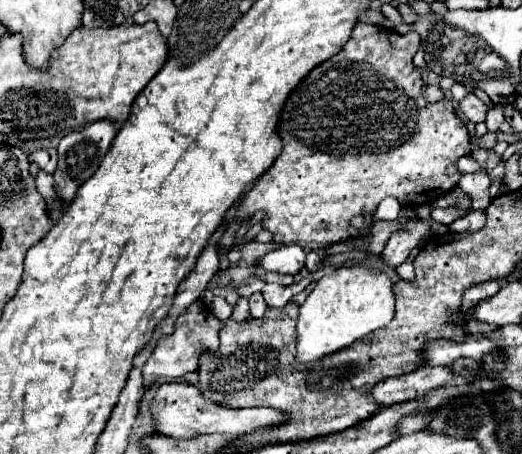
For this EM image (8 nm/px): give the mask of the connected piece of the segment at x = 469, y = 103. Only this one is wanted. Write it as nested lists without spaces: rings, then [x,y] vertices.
[[[472,92],[466,94],[466,96],[458,102],[458,108],[460,108],[462,114],[464,114],[468,120],[472,120],[472,122],[484,122],[486,112],[488,112],[488,106],[486,106],[480,98],[476,98]]]

